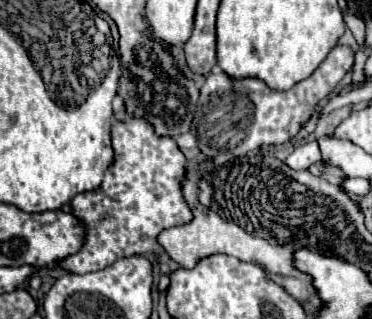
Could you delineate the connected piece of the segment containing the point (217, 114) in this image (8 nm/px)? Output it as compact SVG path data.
M336 46L310 78L294 84L286 92L274 92L258 78L232 80L220 70L210 74L200 90L198 106L194 112L198 148L202 154L214 158L222 152L244 156L248 150L256 150L264 144L288 142L312 116L318 100L326 98L334 90L334 86L344 78L352 64L354 52L348 46Z

